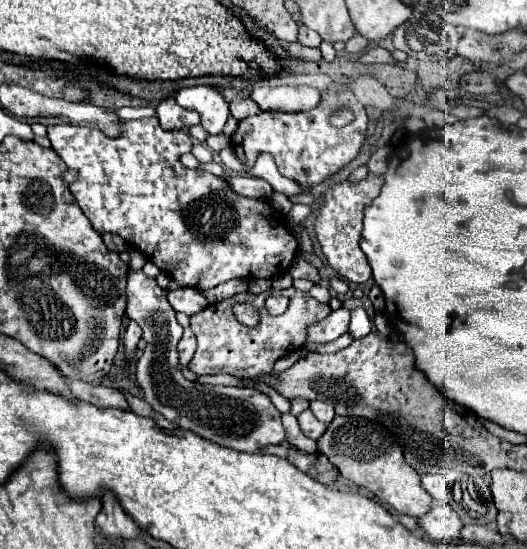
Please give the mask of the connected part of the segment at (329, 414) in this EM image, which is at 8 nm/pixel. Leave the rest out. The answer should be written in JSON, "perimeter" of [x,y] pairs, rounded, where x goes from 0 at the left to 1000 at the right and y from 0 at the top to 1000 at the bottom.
{"perimeter":[[[588,730],[588,745],[615,770],[626,770],[634,763],[634,756],[638,756],[634,741],[626,734],[619,734],[619,730]]]}

